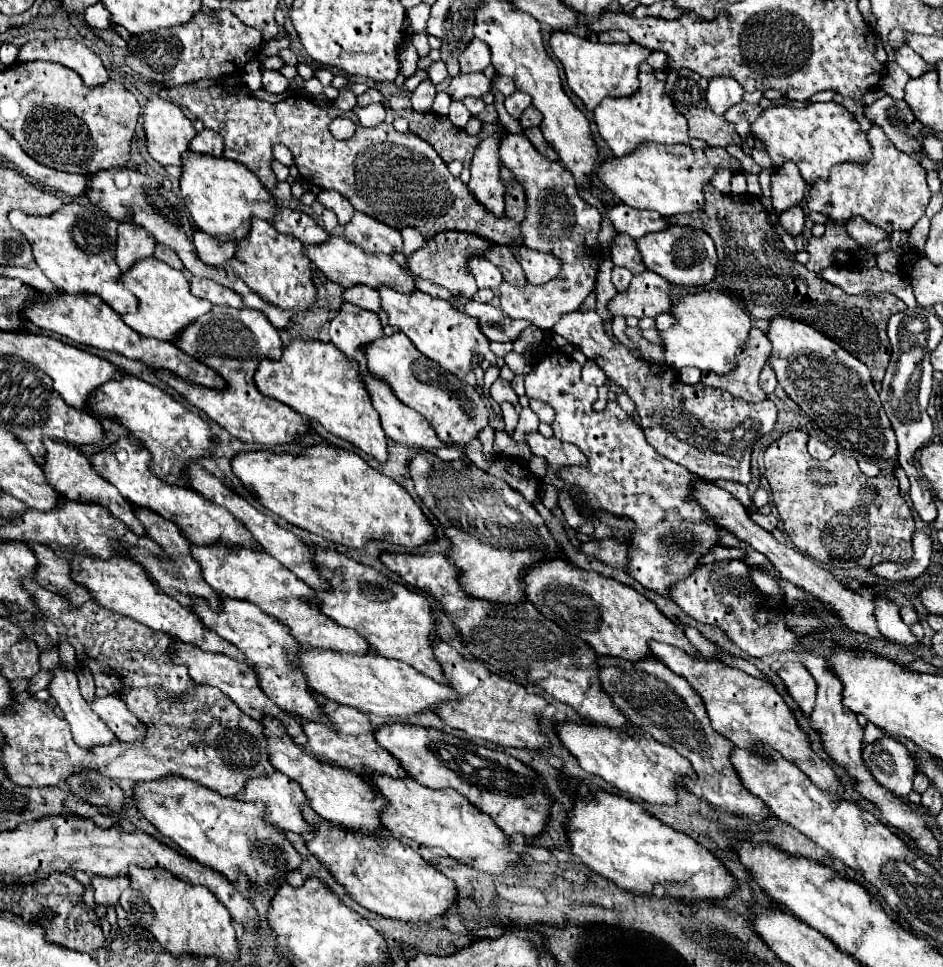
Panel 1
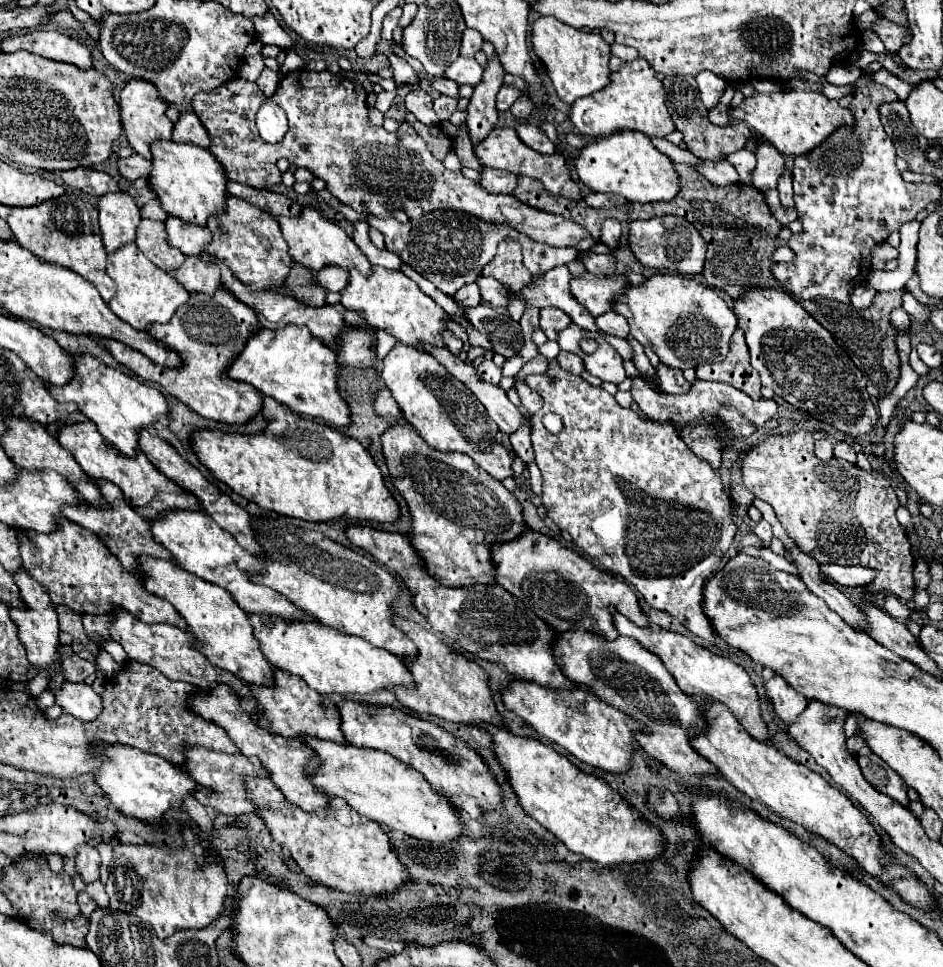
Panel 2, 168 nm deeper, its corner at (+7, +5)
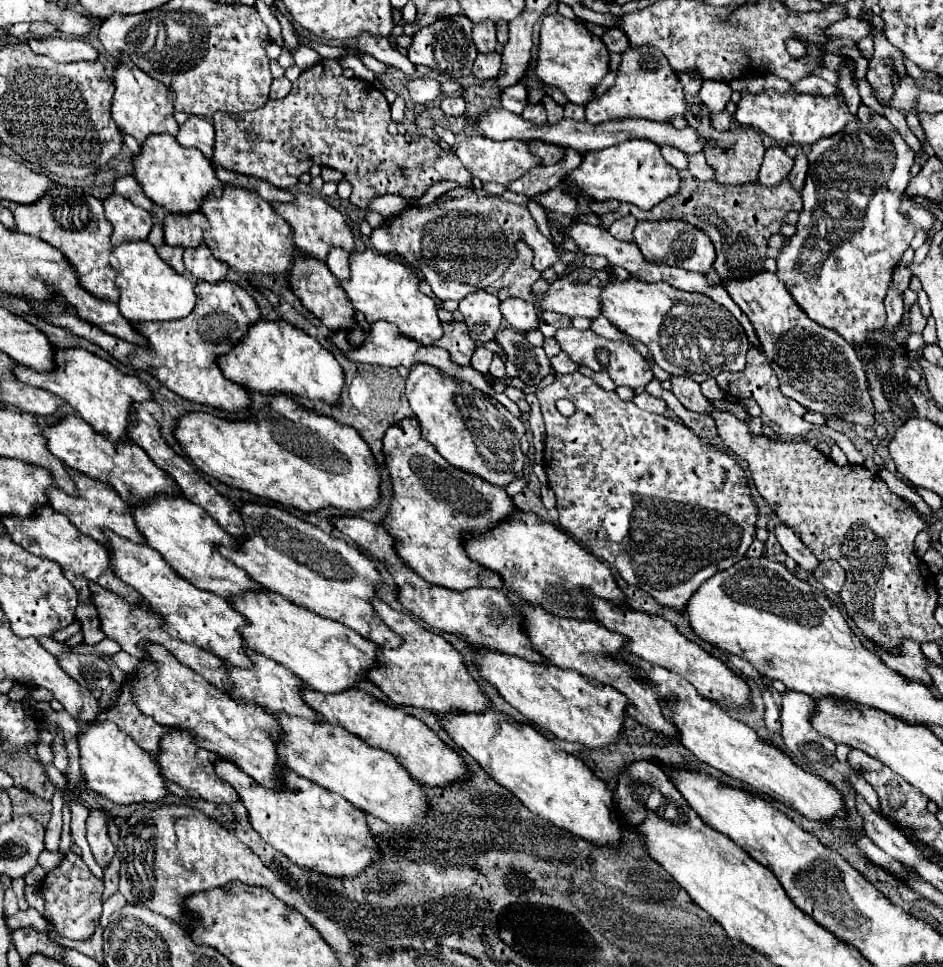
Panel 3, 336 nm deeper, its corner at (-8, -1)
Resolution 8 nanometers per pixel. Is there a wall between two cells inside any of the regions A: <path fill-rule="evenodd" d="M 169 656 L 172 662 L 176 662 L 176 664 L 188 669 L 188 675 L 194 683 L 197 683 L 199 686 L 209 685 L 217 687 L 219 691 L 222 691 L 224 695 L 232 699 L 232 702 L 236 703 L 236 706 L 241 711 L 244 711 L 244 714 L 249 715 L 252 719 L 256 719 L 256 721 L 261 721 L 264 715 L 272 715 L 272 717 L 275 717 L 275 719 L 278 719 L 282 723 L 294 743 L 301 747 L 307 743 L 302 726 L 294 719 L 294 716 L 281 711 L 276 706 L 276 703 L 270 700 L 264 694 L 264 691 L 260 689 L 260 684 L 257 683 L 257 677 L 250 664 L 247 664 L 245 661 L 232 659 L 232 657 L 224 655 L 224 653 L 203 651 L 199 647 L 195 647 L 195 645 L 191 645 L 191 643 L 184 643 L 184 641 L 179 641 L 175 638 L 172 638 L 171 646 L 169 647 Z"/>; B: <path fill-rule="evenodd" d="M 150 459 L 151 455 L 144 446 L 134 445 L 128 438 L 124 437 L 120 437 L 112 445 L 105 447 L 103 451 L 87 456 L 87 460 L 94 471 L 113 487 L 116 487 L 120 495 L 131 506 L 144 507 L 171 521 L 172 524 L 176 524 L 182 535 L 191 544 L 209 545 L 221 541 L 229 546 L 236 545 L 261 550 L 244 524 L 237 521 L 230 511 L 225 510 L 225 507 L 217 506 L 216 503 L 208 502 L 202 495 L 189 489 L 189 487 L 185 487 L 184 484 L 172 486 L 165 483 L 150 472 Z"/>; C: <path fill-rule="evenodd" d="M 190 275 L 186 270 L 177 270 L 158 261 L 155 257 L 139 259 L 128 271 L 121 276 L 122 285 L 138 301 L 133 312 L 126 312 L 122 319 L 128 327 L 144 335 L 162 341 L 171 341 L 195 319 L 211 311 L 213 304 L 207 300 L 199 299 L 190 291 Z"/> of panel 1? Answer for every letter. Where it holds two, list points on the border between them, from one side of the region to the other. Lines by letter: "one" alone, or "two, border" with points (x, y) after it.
A: one
B: one
C: one

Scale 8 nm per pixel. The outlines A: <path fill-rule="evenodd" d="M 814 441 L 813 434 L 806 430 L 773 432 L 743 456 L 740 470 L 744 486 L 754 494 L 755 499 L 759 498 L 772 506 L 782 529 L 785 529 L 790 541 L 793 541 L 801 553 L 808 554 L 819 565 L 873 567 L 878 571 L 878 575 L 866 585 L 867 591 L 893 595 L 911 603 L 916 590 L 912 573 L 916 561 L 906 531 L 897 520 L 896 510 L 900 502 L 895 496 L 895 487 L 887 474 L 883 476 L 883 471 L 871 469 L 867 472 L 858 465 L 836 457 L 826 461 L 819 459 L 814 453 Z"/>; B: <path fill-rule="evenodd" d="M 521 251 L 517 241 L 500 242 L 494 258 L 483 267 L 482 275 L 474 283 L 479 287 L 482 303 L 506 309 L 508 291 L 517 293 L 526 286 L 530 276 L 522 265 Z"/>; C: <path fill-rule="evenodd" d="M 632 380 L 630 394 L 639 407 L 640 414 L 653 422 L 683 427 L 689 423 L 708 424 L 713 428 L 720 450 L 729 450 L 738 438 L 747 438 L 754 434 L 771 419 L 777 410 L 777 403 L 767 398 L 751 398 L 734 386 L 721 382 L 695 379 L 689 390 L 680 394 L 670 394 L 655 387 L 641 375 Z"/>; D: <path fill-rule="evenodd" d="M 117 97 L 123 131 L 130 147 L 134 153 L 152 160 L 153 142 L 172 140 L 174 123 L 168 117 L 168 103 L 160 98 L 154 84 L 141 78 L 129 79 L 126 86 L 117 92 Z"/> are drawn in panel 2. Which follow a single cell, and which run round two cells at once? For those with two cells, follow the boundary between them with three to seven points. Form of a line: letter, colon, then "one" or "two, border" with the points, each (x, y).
A: one
B: two, border (482, 275), (488, 274), (494, 277), (507, 291)
C: one
D: one

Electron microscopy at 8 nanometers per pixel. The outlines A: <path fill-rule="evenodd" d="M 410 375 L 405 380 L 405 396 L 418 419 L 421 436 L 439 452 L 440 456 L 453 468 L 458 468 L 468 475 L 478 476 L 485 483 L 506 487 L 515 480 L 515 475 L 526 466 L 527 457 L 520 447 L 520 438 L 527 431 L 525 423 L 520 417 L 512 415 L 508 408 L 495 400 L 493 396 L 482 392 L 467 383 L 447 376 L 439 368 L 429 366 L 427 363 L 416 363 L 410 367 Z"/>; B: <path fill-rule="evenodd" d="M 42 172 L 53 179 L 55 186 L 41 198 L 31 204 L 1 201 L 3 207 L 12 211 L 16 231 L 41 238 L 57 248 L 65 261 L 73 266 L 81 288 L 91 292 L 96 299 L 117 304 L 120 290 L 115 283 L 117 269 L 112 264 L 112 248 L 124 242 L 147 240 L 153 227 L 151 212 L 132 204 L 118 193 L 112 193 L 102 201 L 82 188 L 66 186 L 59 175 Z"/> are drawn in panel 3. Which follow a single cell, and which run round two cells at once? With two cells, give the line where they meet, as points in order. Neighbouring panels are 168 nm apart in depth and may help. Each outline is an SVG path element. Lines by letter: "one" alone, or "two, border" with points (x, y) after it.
A: one
B: two, border (103, 201), (103, 215), (112, 226), (110, 242), (113, 245)

